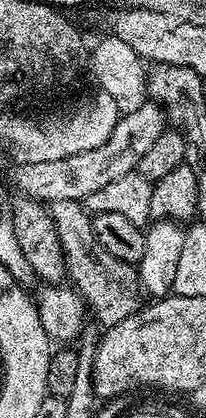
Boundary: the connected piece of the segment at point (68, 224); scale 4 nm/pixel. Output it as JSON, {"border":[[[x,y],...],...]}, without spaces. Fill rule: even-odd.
{"border":[[[69,199],[52,201],[49,210],[56,225],[61,251],[64,253],[66,276],[71,279],[70,284],[83,298],[86,308],[95,312],[96,319],[103,327],[116,325],[121,323],[121,319],[133,315],[141,305],[141,286],[137,280],[136,266],[130,261],[122,261],[109,255],[109,251],[105,251],[105,247],[97,243],[97,235],[93,235],[91,217],[80,202]]]}

